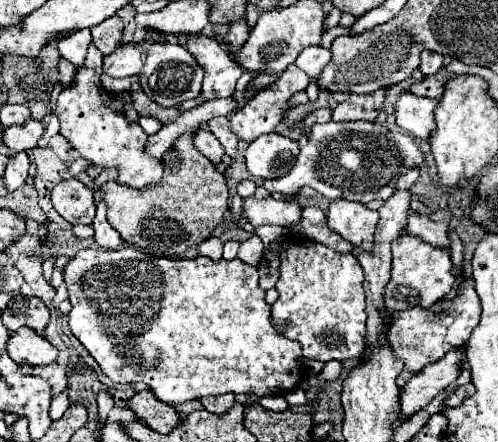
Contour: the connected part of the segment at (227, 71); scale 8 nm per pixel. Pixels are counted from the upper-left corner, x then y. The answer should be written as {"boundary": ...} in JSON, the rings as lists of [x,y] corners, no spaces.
{"boundary":[[[206,36],[188,38],[186,48],[192,52],[196,62],[204,70],[202,98],[192,100],[192,102],[190,100],[182,102],[182,106],[178,110],[190,110],[204,100],[232,96],[234,88],[236,88],[236,80],[242,76],[242,66],[234,62],[234,58],[226,52],[226,48]]]}

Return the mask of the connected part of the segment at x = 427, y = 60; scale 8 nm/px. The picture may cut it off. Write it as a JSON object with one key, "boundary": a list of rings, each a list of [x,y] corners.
{"boundary":[[[424,50],[424,52],[422,52],[420,72],[422,72],[424,76],[436,74],[442,66],[444,66],[444,56],[442,56],[442,54],[436,54],[436,52],[432,52],[432,50]]]}

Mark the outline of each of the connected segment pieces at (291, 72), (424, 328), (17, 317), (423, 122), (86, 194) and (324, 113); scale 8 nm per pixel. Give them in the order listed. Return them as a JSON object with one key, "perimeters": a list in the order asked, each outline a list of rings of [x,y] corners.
{"perimeters":[[[[296,64],[288,66],[288,70],[284,70],[284,72],[278,76],[276,82],[272,82],[270,86],[262,88],[260,92],[256,92],[254,98],[246,100],[244,106],[240,106],[240,108],[228,118],[228,120],[230,120],[230,126],[232,126],[232,132],[234,132],[240,140],[244,140],[244,142],[252,142],[254,138],[258,138],[258,136],[262,136],[262,134],[274,132],[274,126],[284,118],[284,110],[286,110],[292,94],[298,92],[298,90],[306,90],[308,82],[310,82],[310,78],[308,78],[306,72],[298,70]]],[[[464,278],[458,296],[452,300],[438,300],[430,308],[416,306],[416,308],[392,314],[392,326],[388,330],[388,340],[390,340],[390,348],[394,356],[404,362],[404,370],[398,376],[398,386],[404,388],[406,382],[418,370],[422,370],[430,362],[436,362],[454,346],[464,346],[472,330],[478,326],[480,314],[482,314],[482,308],[480,308],[478,294],[474,290],[474,278]]],[[[14,296],[8,302],[6,310],[2,312],[2,320],[10,332],[16,332],[18,328],[28,326],[28,328],[36,330],[38,334],[42,334],[50,322],[50,312],[40,298]]],[[[402,94],[396,104],[396,124],[414,138],[428,140],[432,130],[436,130],[436,120],[434,120],[436,106],[438,100],[434,98]]],[[[110,168],[110,170],[102,170],[94,178],[92,186],[86,186],[76,178],[62,180],[52,190],[52,204],[54,204],[56,212],[66,222],[70,222],[70,224],[92,224],[94,212],[96,212],[94,192],[100,190],[100,186],[104,182],[110,182],[114,178],[116,178],[116,172],[114,172],[114,168]]],[[[320,108],[320,110],[316,110],[316,112],[312,112],[312,116],[308,116],[304,122],[306,122],[306,136],[310,134],[310,128],[312,128],[312,122],[328,122],[330,120],[330,116],[332,116],[332,110],[328,110],[328,108]]]]}

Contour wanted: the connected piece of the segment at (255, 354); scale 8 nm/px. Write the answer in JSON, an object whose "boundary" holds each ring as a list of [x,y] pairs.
{"boundary":[[[84,248],[64,266],[64,282],[72,304],[68,314],[70,330],[112,382],[144,382],[166,404],[226,392],[254,394],[258,398],[286,394],[302,382],[300,344],[284,338],[272,326],[272,306],[264,300],[266,290],[258,284],[258,268],[240,258],[222,258],[220,262],[204,256],[170,260],[148,256],[136,248]]]}

